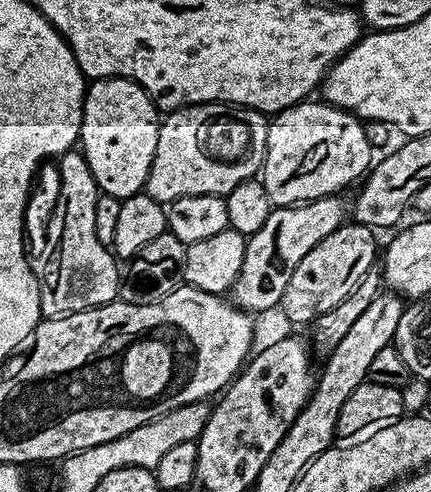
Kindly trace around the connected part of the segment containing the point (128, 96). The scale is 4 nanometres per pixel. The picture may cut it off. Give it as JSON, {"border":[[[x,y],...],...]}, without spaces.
{"border":[[[103,78],[94,81],[92,85],[86,89],[85,92],[85,108],[81,112],[81,136],[79,139],[80,149],[85,155],[87,164],[91,168],[91,172],[95,176],[97,181],[97,189],[101,194],[110,194],[116,198],[123,199],[129,198],[132,194],[142,193],[145,181],[149,175],[149,169],[151,168],[151,160],[155,156],[155,144],[159,140],[159,111],[154,106],[153,101],[149,99],[149,93],[138,84],[138,82],[132,82],[130,78]]]}

